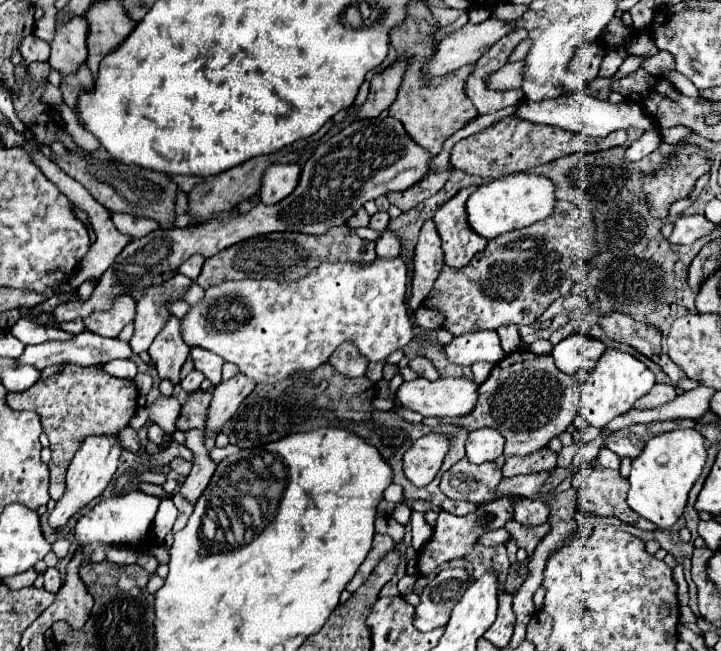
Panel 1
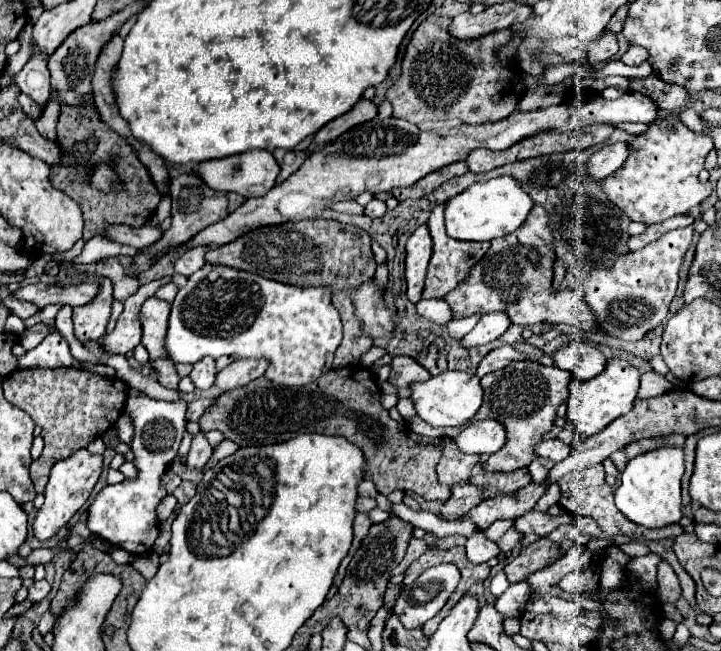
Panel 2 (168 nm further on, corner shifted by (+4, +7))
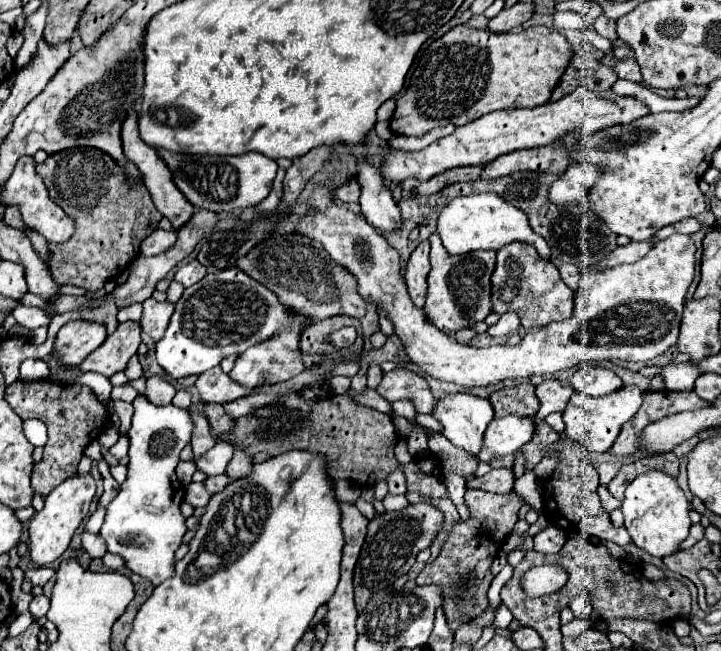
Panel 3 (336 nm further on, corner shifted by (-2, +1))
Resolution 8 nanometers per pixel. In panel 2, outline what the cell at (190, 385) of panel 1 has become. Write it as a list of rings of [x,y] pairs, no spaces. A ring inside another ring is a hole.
[[[157,360],[157,362],[155,362],[155,368],[157,368],[157,372],[159,372],[159,382],[161,382],[165,388],[177,390],[181,378],[179,378],[179,374],[177,374],[177,370],[175,370],[175,364],[169,364],[167,360]]]

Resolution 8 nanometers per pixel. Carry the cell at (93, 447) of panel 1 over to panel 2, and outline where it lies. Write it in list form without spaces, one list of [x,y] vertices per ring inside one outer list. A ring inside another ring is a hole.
[[[87,448],[77,450],[73,456],[57,462],[51,468],[51,476],[49,476],[49,484],[45,490],[45,504],[43,508],[37,512],[37,518],[33,522],[33,532],[39,540],[47,540],[51,538],[61,526],[65,526],[71,516],[85,504],[85,500],[91,496],[93,486],[97,484],[99,476],[103,472],[103,456],[99,454],[91,454]]]

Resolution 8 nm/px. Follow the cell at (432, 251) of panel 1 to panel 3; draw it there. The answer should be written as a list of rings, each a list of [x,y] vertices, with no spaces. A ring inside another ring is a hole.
[[[421,242],[411,254],[405,268],[405,284],[415,306],[423,306],[427,292],[427,274],[429,274],[429,242]]]

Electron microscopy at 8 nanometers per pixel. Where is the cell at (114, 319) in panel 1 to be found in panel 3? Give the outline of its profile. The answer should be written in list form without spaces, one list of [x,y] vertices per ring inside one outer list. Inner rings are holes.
[[[67,322],[55,338],[51,356],[59,360],[59,364],[77,366],[81,364],[93,350],[97,350],[107,338],[105,326],[95,322]]]

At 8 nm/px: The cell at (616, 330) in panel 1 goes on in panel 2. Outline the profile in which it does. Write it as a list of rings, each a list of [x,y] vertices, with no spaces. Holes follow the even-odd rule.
[[[533,206],[525,224],[521,224],[513,236],[491,240],[487,254],[469,270],[469,276],[455,288],[455,292],[445,296],[445,302],[451,306],[455,320],[473,314],[483,316],[497,310],[505,312],[511,322],[519,326],[533,326],[549,320],[553,324],[575,326],[585,332],[599,332],[582,292],[552,289],[555,258],[549,214],[541,206]]]

